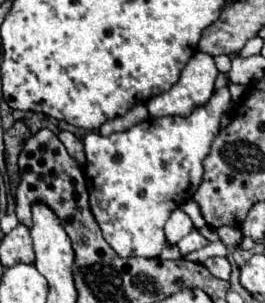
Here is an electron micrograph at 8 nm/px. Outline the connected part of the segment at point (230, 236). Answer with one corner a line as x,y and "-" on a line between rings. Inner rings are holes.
222,226
217,229
217,234
228,249
236,247
240,243
240,239
242,239
242,233
240,233
238,227

